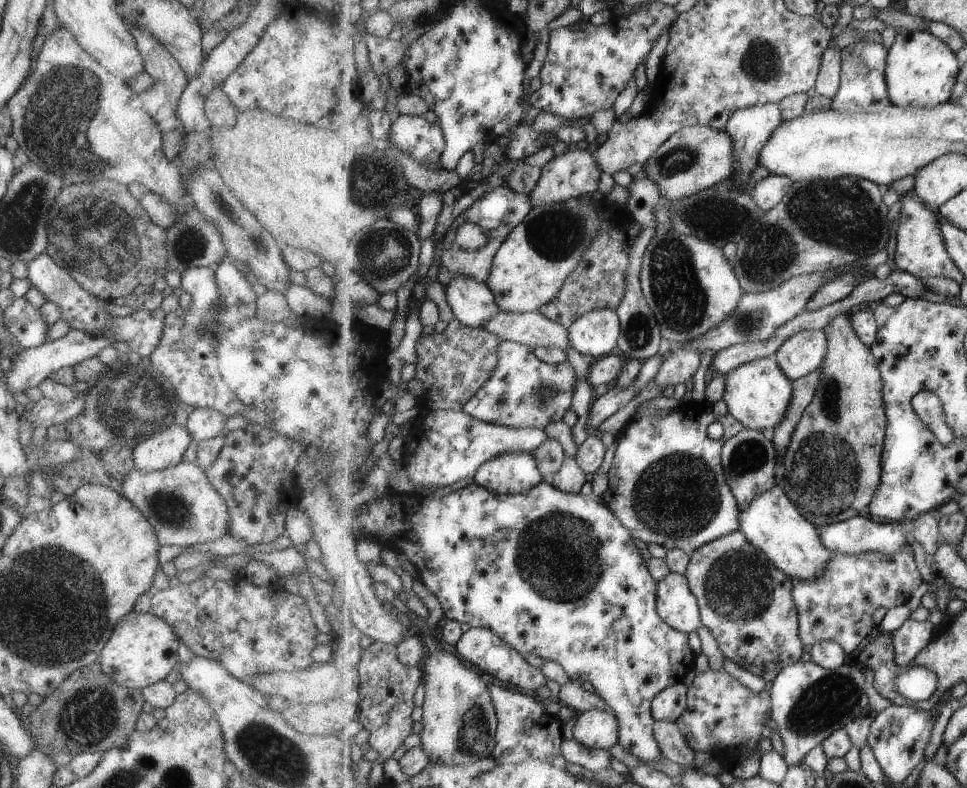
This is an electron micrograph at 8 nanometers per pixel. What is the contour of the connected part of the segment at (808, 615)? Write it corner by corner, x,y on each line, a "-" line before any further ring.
910,544
898,554
883,552
836,553
830,560
830,570
820,580
793,580
798,608
801,612
801,635
805,644
814,646
822,641
836,641
848,654
875,632
874,614
878,608
888,611
902,607
914,598
924,583
916,562
919,548

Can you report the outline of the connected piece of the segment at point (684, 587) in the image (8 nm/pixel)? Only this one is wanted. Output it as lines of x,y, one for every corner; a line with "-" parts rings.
672,571
659,582
658,604
662,618
672,628
690,634
703,625
701,604
687,573

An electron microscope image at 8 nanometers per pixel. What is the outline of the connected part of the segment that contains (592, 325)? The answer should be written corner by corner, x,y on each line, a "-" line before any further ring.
597,308
576,320
569,328
572,345
588,359
597,360
617,352
623,324
613,308

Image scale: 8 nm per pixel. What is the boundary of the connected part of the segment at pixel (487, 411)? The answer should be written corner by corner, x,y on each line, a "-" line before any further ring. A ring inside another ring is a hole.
516,341
501,344
500,364
494,378
466,406
470,416
510,428
547,429
551,422
564,420
574,404
578,370
570,360
564,364
550,364
540,360
531,346

